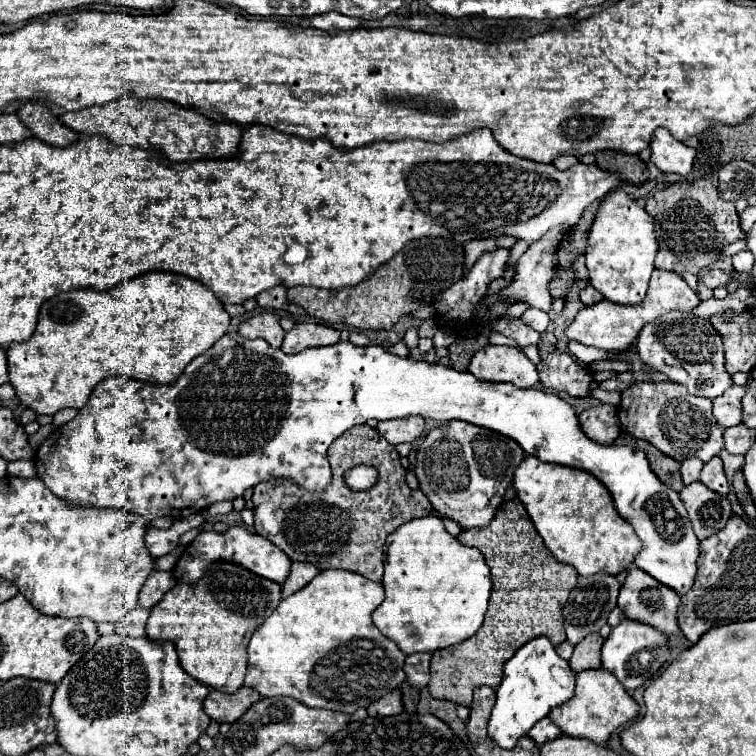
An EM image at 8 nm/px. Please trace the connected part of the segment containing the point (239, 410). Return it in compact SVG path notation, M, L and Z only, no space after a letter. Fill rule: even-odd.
M225 333L209 351L201 353L199 357L195 357L183 371L183 375L179 377L175 383L169 385L149 385L143 381L135 381L135 379L127 379L127 377L109 377L103 379L91 393L89 403L79 409L79 413L65 423L63 427L55 429L55 433L51 433L43 445L37 449L35 453L35 467L37 467L37 475L45 481L45 485L57 495L61 497L65 503L75 505L75 507L95 507L95 509L123 509L129 513L137 513L141 515L145 521L153 521L155 517L171 517L171 519L183 519L189 517L193 513L199 513L203 509L207 509L209 505L217 503L217 501L233 501L237 497L243 497L245 489L255 487L261 481L269 481L269 479L291 479L293 483L297 483L299 487L307 489L307 491L323 491L327 489L329 481L331 481L331 467L327 461L327 449L329 445L341 437L345 431L349 431L355 425L365 423L367 419L397 419L397 417L407 417L407 415L423 415L425 419L431 417L435 421L451 421L451 419L461 419L479 427L487 427L493 429L509 439L515 439L523 451L527 455L535 455L539 461L547 461L547 463L557 463L557 465L569 465L569 467L577 467L577 469L585 469L587 473L595 475L611 493L613 501L615 501L615 509L617 513L627 519L631 523L631 527L635 529L637 537L641 539L643 547L637 553L635 565L639 569L643 569L645 573L649 573L653 579L657 579L659 583L667 585L669 589L673 589L679 595L685 595L689 591L689 587L693 587L693 579L697 573L697 557L699 557L699 539L693 533L691 521L687 517L687 511L683 507L683 501L679 497L677 491L673 491L671 487L667 487L665 483L661 483L657 479L657 475L651 471L649 461L645 457L645 451L641 447L635 445L601 445L591 441L579 425L577 419L577 411L573 409L573 405L569 405L565 399L553 395L551 391L539 391L539 389L519 389L511 383L491 383L491 381L481 381L475 379L475 375L471 373L461 373L455 371L453 367L445 367L441 363L427 363L427 361L417 361L411 357L399 357L393 355L389 351L385 351L379 345L367 345L367 347L357 347L351 341L339 341L335 345L327 345L327 347L315 347L315 349L305 349L297 355L285 355L281 349L273 349L269 343L265 343L263 339L243 339L239 333Z

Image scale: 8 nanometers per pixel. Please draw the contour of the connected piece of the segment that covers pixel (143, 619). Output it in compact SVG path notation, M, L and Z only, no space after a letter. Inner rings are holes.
M137 607L117 623L117 633L127 637L145 637L147 619L149 619L149 611Z

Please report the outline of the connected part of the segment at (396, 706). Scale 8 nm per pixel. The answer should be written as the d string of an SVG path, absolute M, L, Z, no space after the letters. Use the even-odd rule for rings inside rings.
M393 689L389 695L383 695L379 701L369 705L369 715L397 715L403 711L401 691Z

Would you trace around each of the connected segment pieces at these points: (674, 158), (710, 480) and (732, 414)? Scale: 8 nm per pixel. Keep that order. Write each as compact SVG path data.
M655 129L651 139L651 161L661 169L663 173L675 173L675 175L689 175L695 159L695 149L687 147L679 139L675 139L667 129Z
M715 455L701 471L701 477L699 477L701 483L705 483L709 489L713 489L715 493L719 495L727 495L729 493L729 483L727 483L727 477L723 473L723 461L719 459L719 455Z
M749 373L749 379L745 385L741 385L741 387L733 385L729 391L725 391L725 395L713 399L713 417L717 419L717 423L721 427L727 429L727 427L741 423L741 399L751 381L753 381L753 375Z

